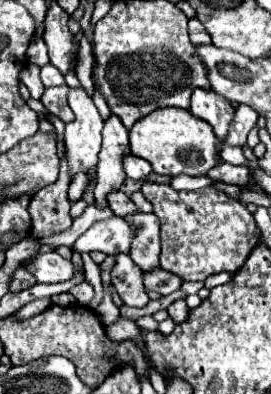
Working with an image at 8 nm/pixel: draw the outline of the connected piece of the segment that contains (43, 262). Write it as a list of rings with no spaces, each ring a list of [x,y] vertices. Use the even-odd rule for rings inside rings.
[[[54,250],[30,258],[30,262],[22,268],[28,268],[38,282],[64,282],[74,274],[74,264]]]

